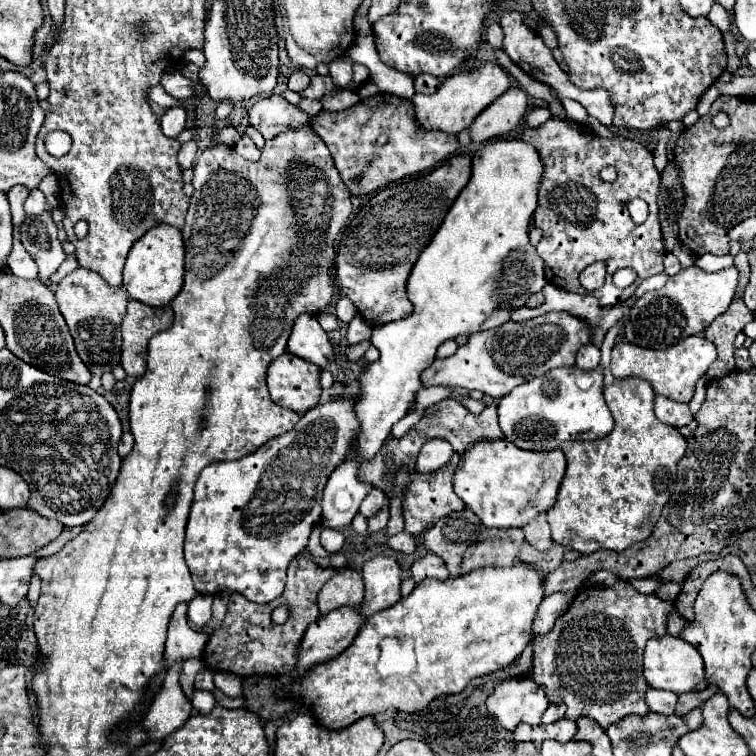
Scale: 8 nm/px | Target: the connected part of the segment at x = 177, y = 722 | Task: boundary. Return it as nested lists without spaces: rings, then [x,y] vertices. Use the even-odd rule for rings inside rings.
[[[183,660],[175,662],[167,670],[163,688],[153,698],[149,712],[143,718],[143,728],[147,730],[151,740],[161,740],[161,738],[173,734],[191,716],[191,702],[185,698],[181,686],[179,686],[181,666],[183,666]]]

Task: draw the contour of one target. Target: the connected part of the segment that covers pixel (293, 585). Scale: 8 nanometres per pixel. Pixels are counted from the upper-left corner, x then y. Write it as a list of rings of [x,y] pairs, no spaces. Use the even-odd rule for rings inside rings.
[[[299,556],[287,568],[287,584],[279,598],[267,604],[253,604],[241,594],[231,594],[227,614],[219,630],[215,630],[203,650],[203,664],[213,672],[229,672],[241,678],[247,676],[283,676],[297,666],[299,642],[311,622],[319,618],[317,594],[321,586],[335,574],[333,568],[319,568],[315,562]],[[287,604],[291,614],[285,624],[273,624],[273,608]]]

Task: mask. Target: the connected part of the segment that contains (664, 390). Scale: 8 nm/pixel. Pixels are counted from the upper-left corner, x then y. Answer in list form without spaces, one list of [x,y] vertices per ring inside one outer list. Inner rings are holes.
[[[691,336],[667,350],[639,348],[635,344],[621,342],[621,344],[615,344],[611,356],[613,356],[611,372],[617,380],[643,378],[643,380],[651,382],[651,386],[657,394],[663,394],[675,402],[689,402],[695,392],[695,382],[707,372],[711,362],[717,358],[717,350],[715,350],[715,344],[711,344],[707,338]]]

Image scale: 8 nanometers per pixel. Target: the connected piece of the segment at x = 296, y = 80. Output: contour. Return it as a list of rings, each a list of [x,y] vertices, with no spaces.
[[[295,70],[291,76],[289,76],[289,90],[293,92],[303,92],[307,86],[309,86],[309,80],[311,80],[311,74],[307,70]]]

